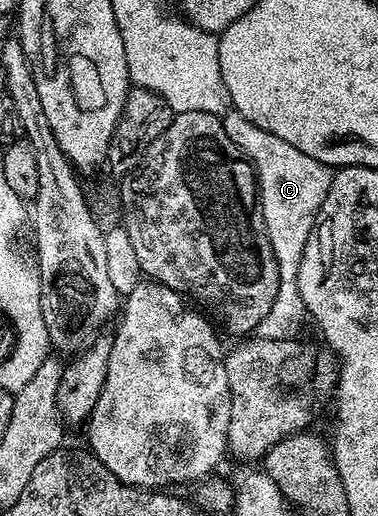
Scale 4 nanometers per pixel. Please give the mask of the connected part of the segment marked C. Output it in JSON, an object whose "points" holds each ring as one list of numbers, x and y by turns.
{"points":[[228,111,222,114,221,120,225,135,237,143,237,147,255,167,259,209,263,212,273,257,277,259,277,299,273,299,269,315,261,319,257,333,265,339,286,341,296,336,299,323,305,318,301,291,297,287,297,271,301,271,301,255,305,255,305,243,309,243,321,203,325,203,325,195,329,195,333,169,305,155,305,151,297,151,293,143,285,143,285,139,277,139,277,135,257,127,257,123,249,123,245,115]]}

